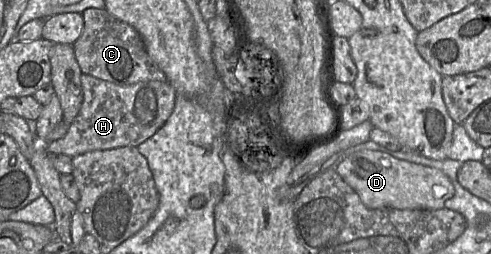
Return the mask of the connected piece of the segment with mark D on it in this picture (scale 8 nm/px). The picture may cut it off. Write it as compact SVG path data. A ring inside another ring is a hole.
M348 149L336 171L351 186L364 205L370 209L437 210L454 196L454 186L440 169L401 160L376 150L353 151Z

